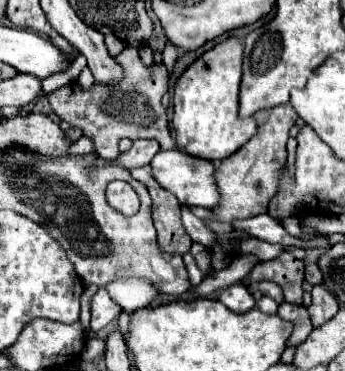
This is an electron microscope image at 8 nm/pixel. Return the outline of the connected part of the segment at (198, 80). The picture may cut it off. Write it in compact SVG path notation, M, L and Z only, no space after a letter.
M229 36L215 44L211 50L203 52L177 80L173 92L173 128L177 130L177 146L205 160L223 160L241 148L253 134L257 134L255 118L239 116L239 84L243 76L243 42Z

